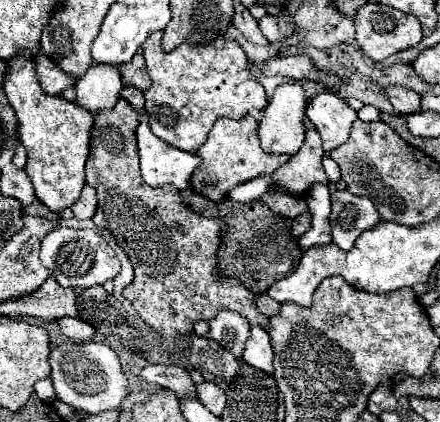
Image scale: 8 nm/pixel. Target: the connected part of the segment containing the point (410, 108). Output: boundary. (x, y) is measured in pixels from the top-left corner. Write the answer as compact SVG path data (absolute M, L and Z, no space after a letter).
M387 88L387 96L389 96L397 114L409 116L413 112L419 112L421 96L417 92L407 90L407 88Z

